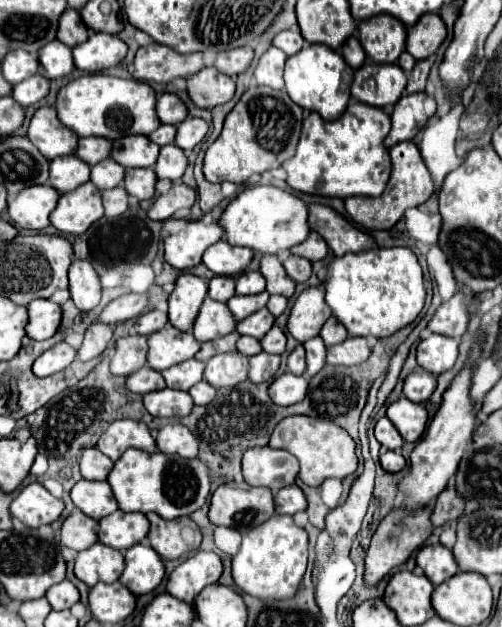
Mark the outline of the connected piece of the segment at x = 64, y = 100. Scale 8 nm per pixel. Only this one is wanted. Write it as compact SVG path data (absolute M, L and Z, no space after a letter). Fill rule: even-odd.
M87 74L81 76L59 90L57 114L59 120L79 136L103 136L117 140L131 134L149 136L161 126L155 112L157 96L155 90L137 80L121 80L107 74Z

